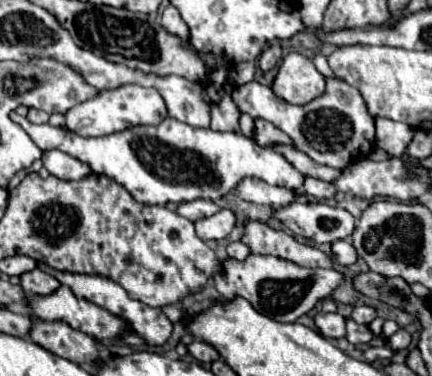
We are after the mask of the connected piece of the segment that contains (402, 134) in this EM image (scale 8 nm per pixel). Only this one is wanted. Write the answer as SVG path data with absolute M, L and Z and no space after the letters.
M376 119L376 145L388 155L402 157L410 145L416 129L392 119Z

